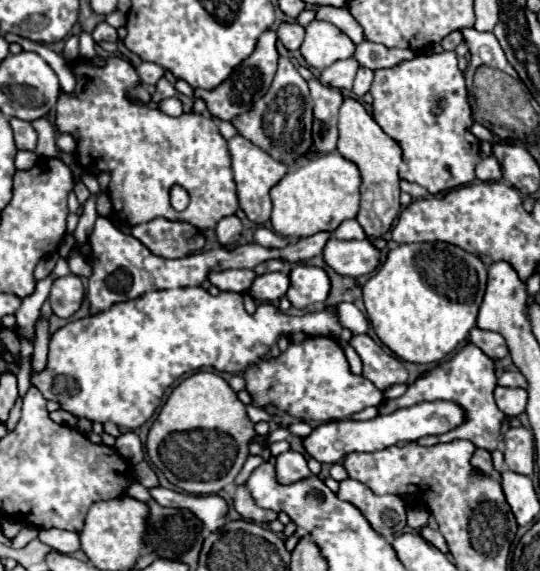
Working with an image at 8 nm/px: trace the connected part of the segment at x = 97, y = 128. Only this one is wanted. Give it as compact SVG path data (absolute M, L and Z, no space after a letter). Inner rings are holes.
M112 57L104 67L96 67L92 61L78 63L84 67L84 75L90 79L82 87L82 91L74 91L70 95L60 95L56 105L56 129L60 133L72 133L78 139L76 155L80 165L88 173L110 171L112 179L108 185L108 195L114 207L114 213L130 227L148 223L156 217L164 217L168 221L188 221L196 225L196 229L214 229L214 225L228 215L234 215L238 209L236 199L236 183L232 181L232 165L228 157L228 143L220 135L220 129L214 119L204 115L182 113L180 117L170 117L158 109L150 109L146 105L132 105L126 99L126 93L134 93L144 103L150 101L148 91L140 85L134 67L122 59ZM182 185L190 195L190 205L184 211L174 211L170 205L170 187Z

